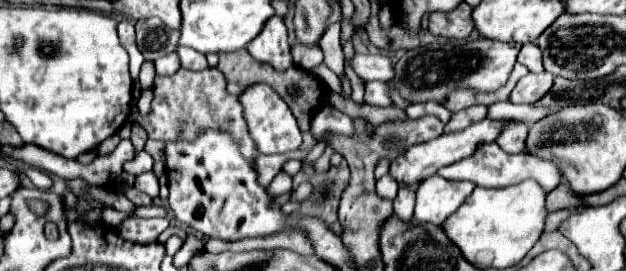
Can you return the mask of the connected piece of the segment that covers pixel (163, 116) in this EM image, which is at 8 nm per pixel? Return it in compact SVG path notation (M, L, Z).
M208 67L204 71L188 71L180 69L172 77L158 77L154 79L154 101L148 115L142 115L138 109L130 115L130 123L138 123L146 129L150 139L168 141L168 139L194 139L198 131L216 129L216 131L228 131L230 135L236 135L236 141L240 143L240 153L244 159L252 159L256 163L256 157L260 155L256 151L256 145L252 143L252 137L248 135L248 125L244 123L244 111L240 107L238 97L228 95L226 91L226 79L216 67Z

